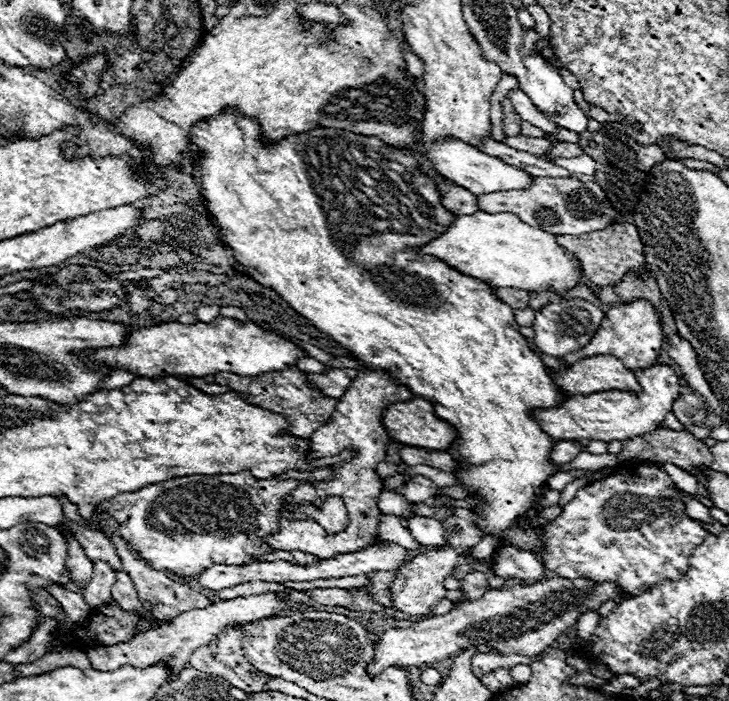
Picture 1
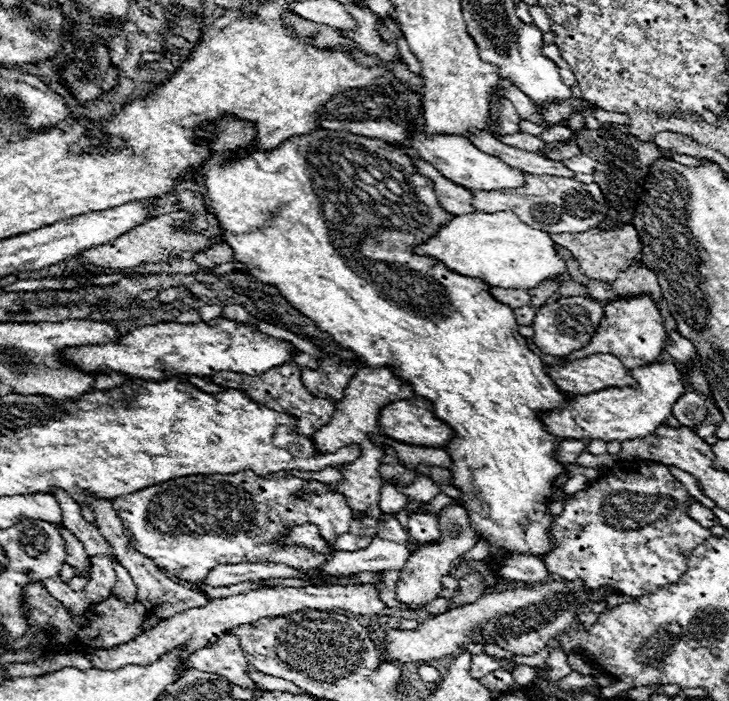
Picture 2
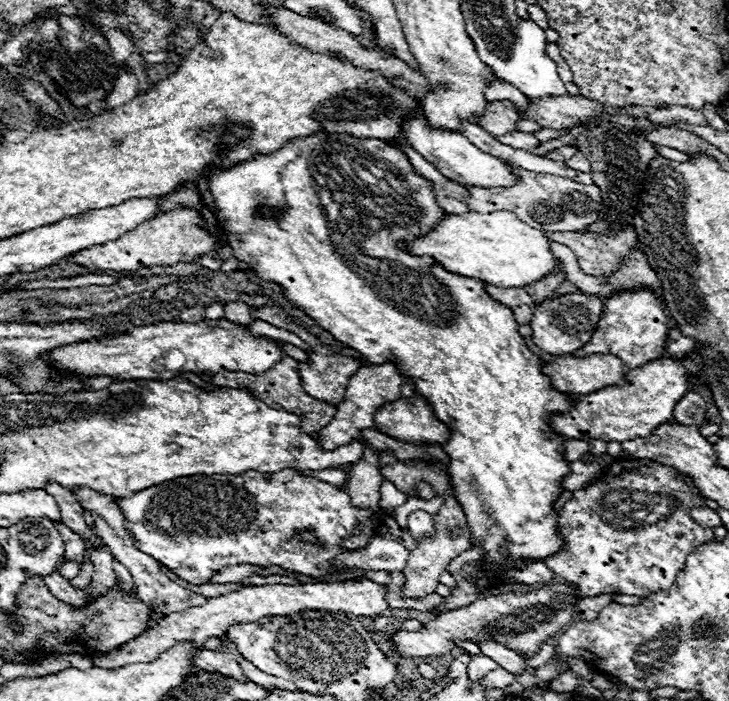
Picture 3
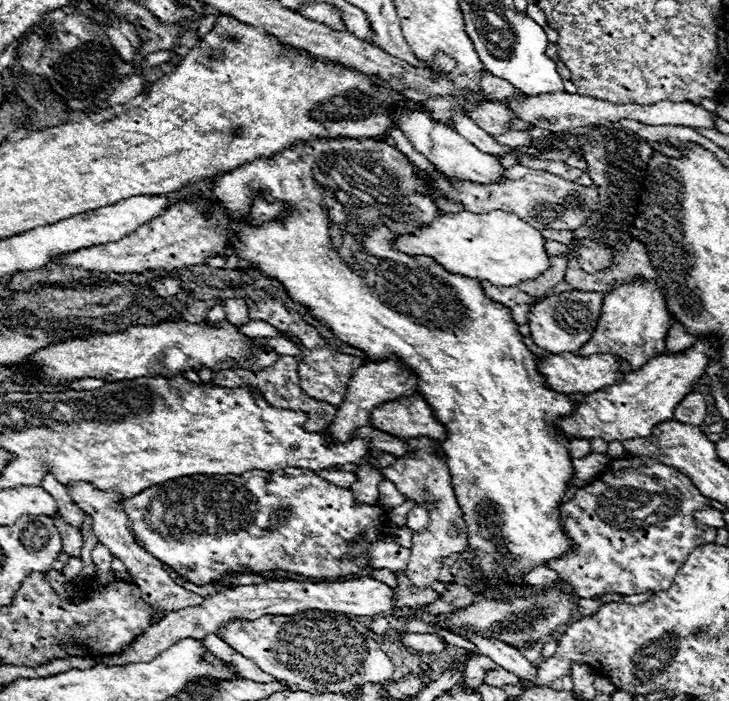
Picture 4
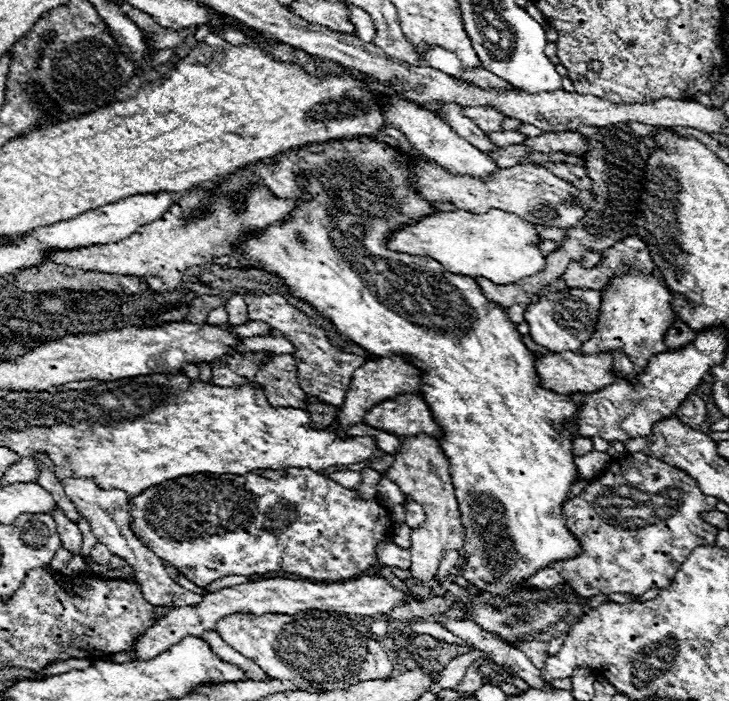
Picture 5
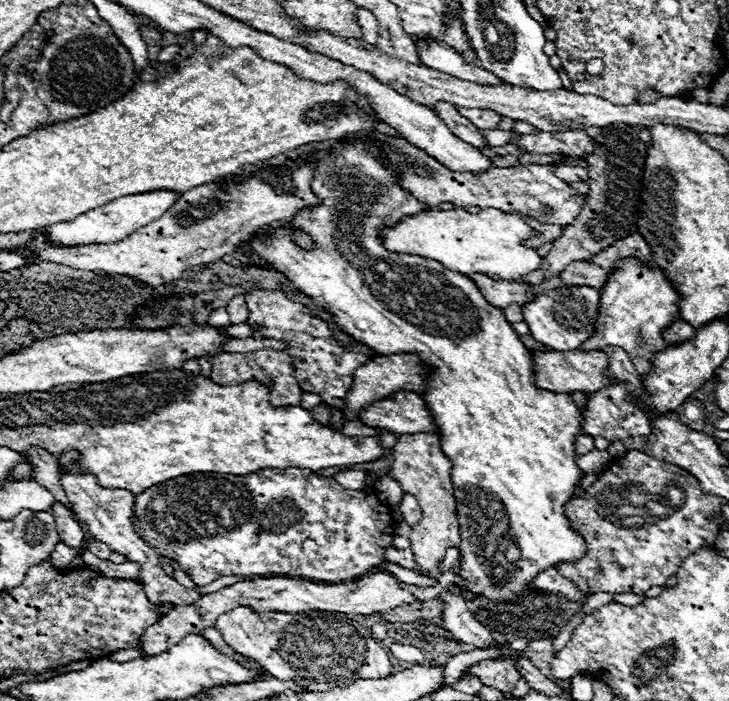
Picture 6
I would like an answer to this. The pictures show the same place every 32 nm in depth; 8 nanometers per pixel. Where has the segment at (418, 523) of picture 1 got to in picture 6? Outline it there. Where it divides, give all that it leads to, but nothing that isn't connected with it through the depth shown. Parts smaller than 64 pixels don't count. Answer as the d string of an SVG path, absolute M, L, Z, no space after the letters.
M404 492L404 498L400 502L400 510L404 514L404 522L410 524L410 526L414 526L414 524L418 524L422 520L422 510L420 510L420 506L418 506L418 502L416 502L416 498L412 494Z

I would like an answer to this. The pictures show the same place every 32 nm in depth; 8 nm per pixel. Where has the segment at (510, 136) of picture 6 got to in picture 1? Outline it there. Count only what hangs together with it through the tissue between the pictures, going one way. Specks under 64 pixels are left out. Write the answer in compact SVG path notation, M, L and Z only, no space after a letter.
M506 136L506 144L516 148L516 150L522 150L522 152L530 152L534 156L546 156L552 148L552 142L546 140L546 138L528 138L528 136L516 136L516 138L508 138Z

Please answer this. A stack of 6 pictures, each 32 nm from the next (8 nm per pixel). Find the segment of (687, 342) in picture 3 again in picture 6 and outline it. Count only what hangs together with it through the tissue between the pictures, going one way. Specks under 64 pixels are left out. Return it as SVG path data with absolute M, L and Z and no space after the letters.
M676 320L676 322L672 322L672 324L664 330L664 340L666 340L668 346L686 342L686 340L690 340L690 338L694 338L694 328L692 328L688 322L684 322L684 320Z

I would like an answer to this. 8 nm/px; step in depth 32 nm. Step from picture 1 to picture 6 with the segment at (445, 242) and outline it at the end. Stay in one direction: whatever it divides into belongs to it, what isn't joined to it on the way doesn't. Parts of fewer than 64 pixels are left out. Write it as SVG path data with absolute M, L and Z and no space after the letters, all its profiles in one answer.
M462 208L456 210L428 210L416 216L410 216L398 222L392 228L386 228L384 234L386 250L404 252L412 256L438 260L444 268L470 274L486 274L494 280L516 282L522 276L538 270L542 264L542 256L538 256L536 248L528 248L522 242L532 238L532 226L526 224L520 216L508 214L496 208L482 210L478 214L470 214Z

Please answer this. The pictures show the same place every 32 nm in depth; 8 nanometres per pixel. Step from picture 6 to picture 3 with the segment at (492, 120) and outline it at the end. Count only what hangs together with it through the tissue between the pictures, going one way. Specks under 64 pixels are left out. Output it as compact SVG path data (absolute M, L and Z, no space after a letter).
M502 100L502 102L496 102L496 104L488 106L482 128L486 132L490 132L492 136L502 136L502 134L514 132L518 120L520 120L520 116L514 110L512 102L510 100Z

